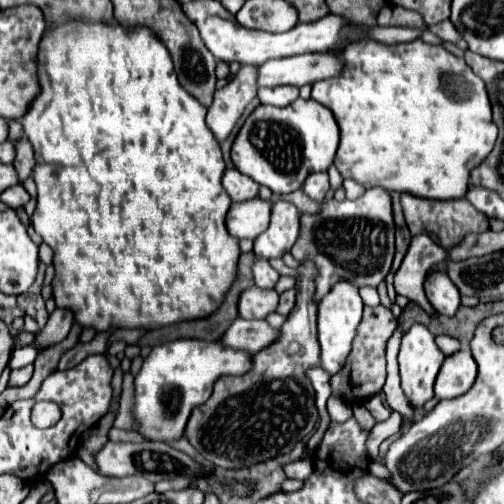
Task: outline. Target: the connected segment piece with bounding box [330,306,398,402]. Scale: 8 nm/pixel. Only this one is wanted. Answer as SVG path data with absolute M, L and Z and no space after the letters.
M364 306L364 318L360 322L358 336L354 340L354 348L348 356L348 362L338 374L330 378L332 394L340 394L344 400L352 398L352 402L362 402L376 396L382 390L384 380L386 380L386 358L384 358L386 342L396 330L396 326L398 326L398 320L394 320L390 308Z

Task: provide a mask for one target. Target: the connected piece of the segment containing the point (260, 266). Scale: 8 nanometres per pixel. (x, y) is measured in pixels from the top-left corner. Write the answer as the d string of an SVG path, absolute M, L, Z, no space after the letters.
M256 258L252 264L252 274L254 274L254 282L260 288L274 288L274 284L278 282L280 274L270 266L268 260L264 258Z

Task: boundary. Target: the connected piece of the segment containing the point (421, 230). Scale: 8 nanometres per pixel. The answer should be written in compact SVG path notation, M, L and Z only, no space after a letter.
M400 194L400 204L404 210L406 224L410 228L410 234L428 234L432 240L436 240L444 248L452 248L458 244L464 234L468 232L484 232L488 230L488 218L472 208L466 198L456 198L456 200L428 200L428 198L418 198L412 194Z

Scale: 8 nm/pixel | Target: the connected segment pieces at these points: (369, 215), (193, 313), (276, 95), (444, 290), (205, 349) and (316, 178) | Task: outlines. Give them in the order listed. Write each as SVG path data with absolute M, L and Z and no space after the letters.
M368 188L356 200L326 200L316 214L300 216L300 236L292 246L292 256L298 262L312 262L316 266L314 276L314 302L318 304L336 282L350 282L358 288L376 288L386 274L394 258L394 220L390 194L384 188Z
M68 20L64 24L48 24L44 36L38 44L36 54L36 76L40 92L32 100L28 112L20 118L24 136L34 148L34 172L32 178L38 186L38 204L32 214L32 226L42 236L42 240L54 250L54 300L58 308L74 310L76 322L82 326L94 326L96 330L118 328L160 328L166 324L204 318L212 314L224 294L228 292L232 280L236 278L236 262L240 256L238 240L228 234L224 218L230 208L230 198L222 188L224 160L220 144L212 136L204 122L206 108L180 86L174 72L170 52L162 40L148 26L124 26L116 20L110 22L84 22Z
M276 86L276 88L260 88L258 98L262 104L272 106L288 106L298 98L296 86Z
M436 272L430 274L424 282L426 288L426 296L430 300L430 304L434 306L434 310L438 314L444 316L454 316L460 308L460 292L458 288L452 284L452 280L448 278L446 272Z
M180 338L160 346L144 358L140 372L134 378L134 432L154 442L174 442L184 436L188 416L194 406L208 400L216 378L224 374L238 376L250 370L250 354L236 352L220 342L206 342L196 338Z
M316 172L316 174L308 176L308 180L302 186L302 190L316 202L324 202L324 196L326 196L328 188L330 188L330 184L328 184L328 174L326 172Z

